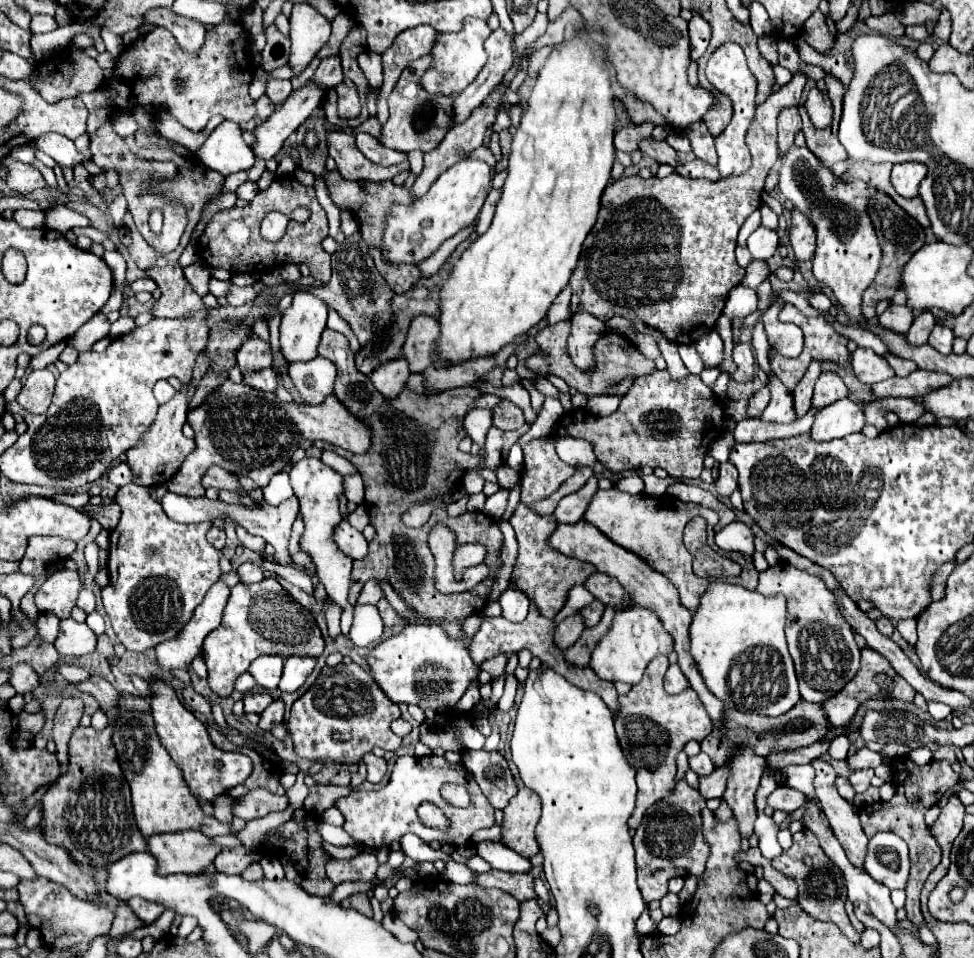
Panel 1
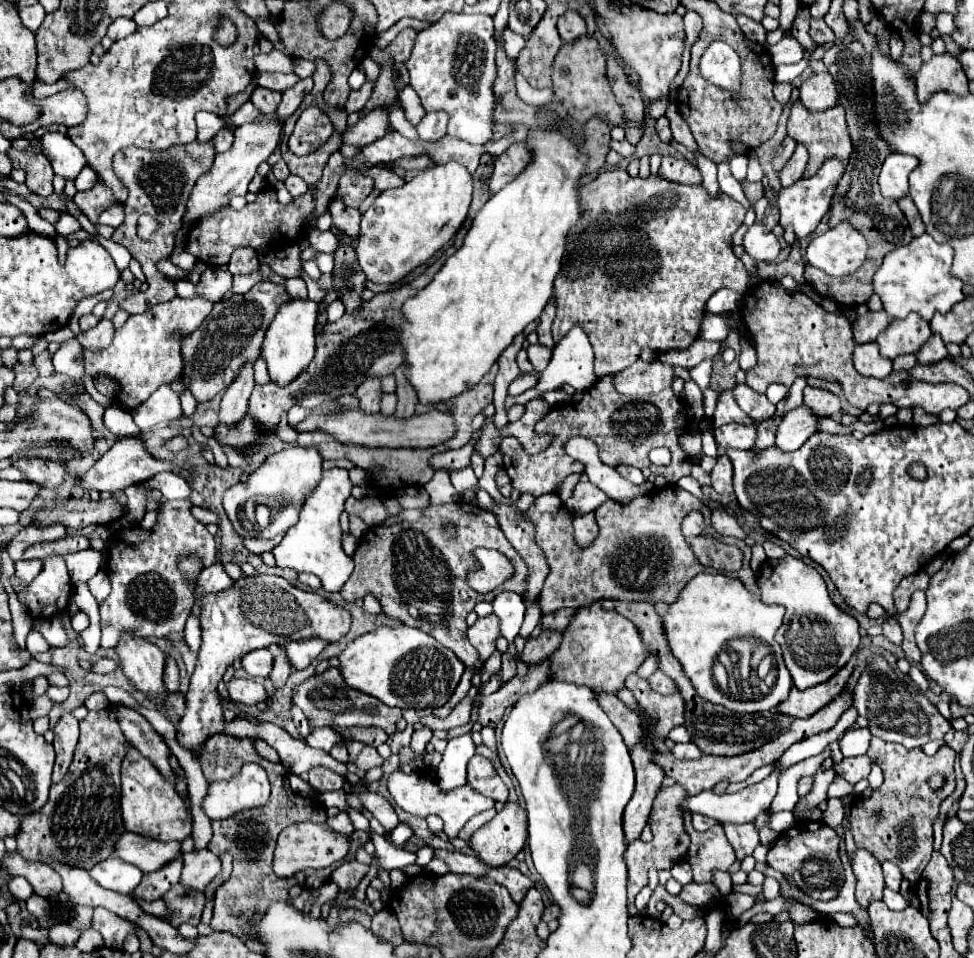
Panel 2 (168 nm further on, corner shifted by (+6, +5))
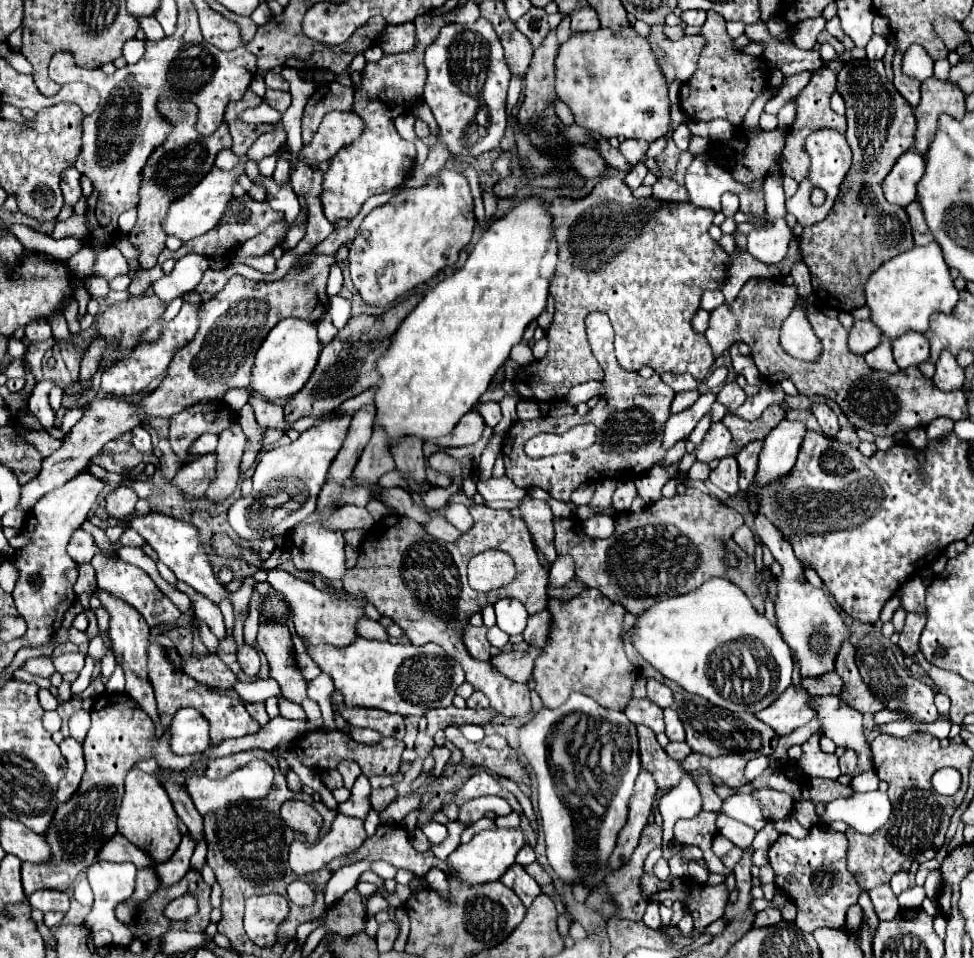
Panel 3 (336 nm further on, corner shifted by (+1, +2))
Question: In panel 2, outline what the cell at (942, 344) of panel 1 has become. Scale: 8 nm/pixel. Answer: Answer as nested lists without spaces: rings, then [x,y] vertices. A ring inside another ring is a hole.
[[[931,335],[931,337],[927,339],[927,343],[919,349],[917,359],[919,359],[919,363],[937,363],[937,361],[945,359],[947,355],[949,355],[949,353],[947,353],[947,349],[945,349],[943,339],[939,339],[939,335]]]

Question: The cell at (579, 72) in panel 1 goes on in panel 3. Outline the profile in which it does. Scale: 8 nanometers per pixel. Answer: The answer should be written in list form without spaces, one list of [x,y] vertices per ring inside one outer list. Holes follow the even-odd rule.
[[[538,198],[522,200],[506,216],[492,222],[466,264],[428,290],[418,306],[404,318],[392,336],[390,348],[376,362],[380,382],[376,384],[378,390],[374,396],[374,426],[386,432],[390,448],[404,436],[416,436],[426,442],[450,434],[460,418],[470,412],[486,392],[496,370],[508,360],[512,346],[522,340],[526,326],[544,310],[548,282],[558,262],[556,240],[550,230],[552,218],[548,204]]]

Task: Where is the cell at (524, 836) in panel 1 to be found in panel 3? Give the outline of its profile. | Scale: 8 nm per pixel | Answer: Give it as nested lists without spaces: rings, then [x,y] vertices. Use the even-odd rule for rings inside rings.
[[[496,828],[496,830],[484,830],[480,834],[476,834],[468,844],[460,844],[448,858],[448,866],[452,866],[452,878],[458,876],[462,878],[462,882],[468,882],[472,886],[482,884],[482,882],[492,882],[492,880],[500,880],[502,874],[514,864],[514,858],[518,854],[518,850],[524,846],[524,836],[522,830],[504,830],[504,828]]]

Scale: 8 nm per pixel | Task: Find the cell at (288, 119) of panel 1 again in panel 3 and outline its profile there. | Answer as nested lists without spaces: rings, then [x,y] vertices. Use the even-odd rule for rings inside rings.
[[[240,156],[240,164],[236,168],[232,168],[232,170],[228,170],[228,172],[214,166],[202,178],[202,182],[198,186],[194,186],[188,194],[176,198],[176,202],[172,202],[172,206],[168,208],[168,214],[164,216],[164,222],[162,222],[164,232],[168,236],[180,238],[182,242],[188,242],[188,240],[192,240],[196,236],[202,236],[204,232],[212,230],[220,222],[220,218],[222,218],[228,202],[232,200],[232,186],[236,184],[236,176],[244,174],[244,164],[246,162],[248,162],[248,158]]]

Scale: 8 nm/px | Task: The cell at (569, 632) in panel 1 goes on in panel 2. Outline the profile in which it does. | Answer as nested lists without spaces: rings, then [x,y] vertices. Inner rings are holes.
[[[543,631],[539,637],[529,639],[525,643],[525,649],[519,655],[519,659],[523,659],[525,663],[539,663],[559,649],[561,639],[563,639],[561,631]]]

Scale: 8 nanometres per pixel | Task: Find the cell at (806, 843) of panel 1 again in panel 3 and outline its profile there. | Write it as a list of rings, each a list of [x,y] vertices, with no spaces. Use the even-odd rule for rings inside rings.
[[[814,824],[810,834],[804,840],[796,840],[788,834],[782,834],[768,850],[768,860],[770,866],[774,870],[774,882],[776,888],[796,906],[798,914],[794,924],[804,930],[804,932],[814,932],[816,928],[844,928],[844,920],[846,920],[846,910],[848,906],[858,902],[858,896],[862,894],[862,888],[856,884],[854,876],[848,872],[846,868],[846,834],[832,830],[826,824]]]

